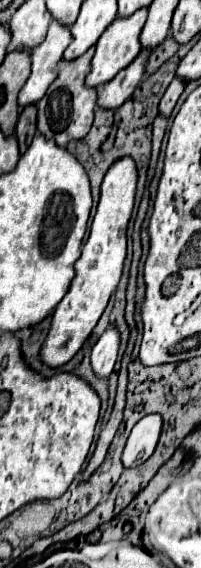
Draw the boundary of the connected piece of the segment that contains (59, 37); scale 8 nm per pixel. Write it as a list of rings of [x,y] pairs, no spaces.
[[[60,23],[50,25],[46,39],[40,43],[40,47],[36,47],[36,51],[30,53],[32,73],[18,95],[20,109],[24,109],[32,103],[38,103],[44,97],[48,85],[58,75],[56,65],[62,59],[62,53],[70,41],[72,41],[72,35],[70,35],[68,27],[60,27]]]

